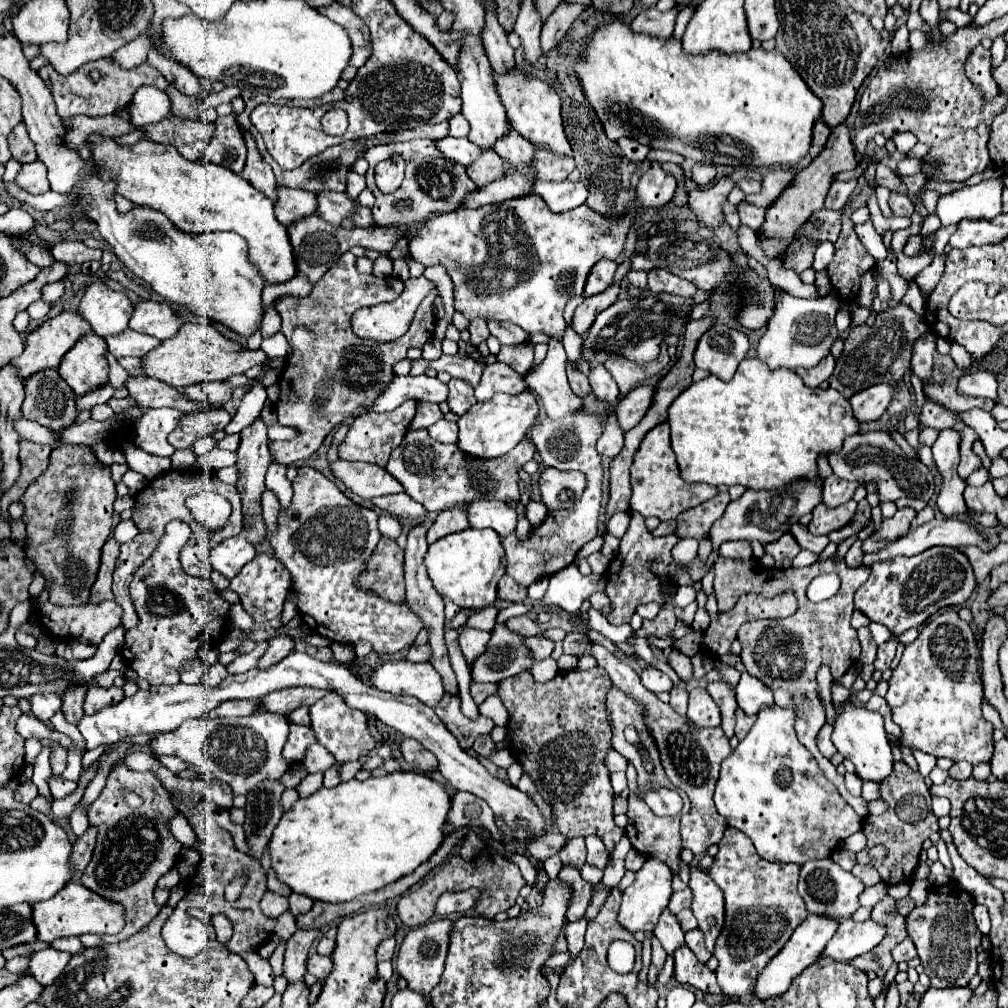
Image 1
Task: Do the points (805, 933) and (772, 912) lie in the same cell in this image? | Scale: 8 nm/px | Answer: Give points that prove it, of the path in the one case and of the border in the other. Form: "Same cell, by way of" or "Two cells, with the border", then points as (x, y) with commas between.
Two cells, with the border (753, 994), (760, 972), (763, 972), (768, 962), (773, 960), (774, 956), (784, 948), (792, 937), (794, 930), (809, 914)

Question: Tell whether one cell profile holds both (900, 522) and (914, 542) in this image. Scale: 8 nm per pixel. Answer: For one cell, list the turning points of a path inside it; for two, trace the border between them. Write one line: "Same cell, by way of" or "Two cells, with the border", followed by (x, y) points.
Two cells, with the border (865, 555), (880, 552), (883, 547), (899, 540), (902, 536), (908, 535), (911, 529)

